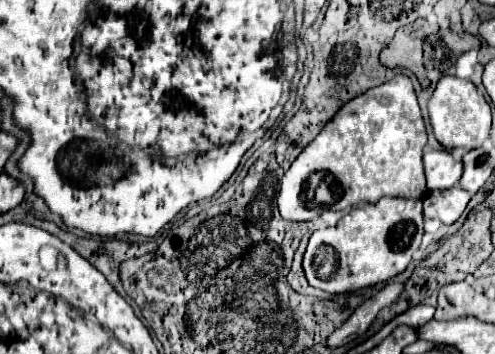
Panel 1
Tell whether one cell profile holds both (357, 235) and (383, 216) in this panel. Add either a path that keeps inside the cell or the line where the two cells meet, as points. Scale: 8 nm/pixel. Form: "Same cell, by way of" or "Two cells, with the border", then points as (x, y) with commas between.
Same cell, by way of (376, 229)

